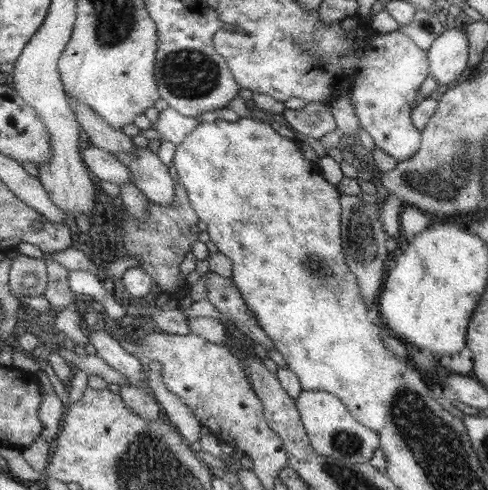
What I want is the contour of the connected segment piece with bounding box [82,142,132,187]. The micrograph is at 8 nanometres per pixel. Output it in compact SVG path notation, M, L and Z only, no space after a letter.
M87 142L87 148L82 155L84 155L86 166L90 167L90 172L99 180L108 180L119 187L122 184L132 183L130 169L116 159L112 153L94 147Z

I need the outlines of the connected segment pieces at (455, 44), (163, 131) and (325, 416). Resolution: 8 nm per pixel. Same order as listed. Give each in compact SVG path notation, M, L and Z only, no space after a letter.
M452 23L427 50L431 74L440 85L452 84L470 62L469 35Z
M172 107L159 112L158 120L152 128L158 131L160 142L170 141L178 146L197 128L197 119L187 117Z
M302 390L296 401L313 450L328 460L349 466L370 463L375 451L381 447L381 438L377 432L357 422L337 395L326 391Z

